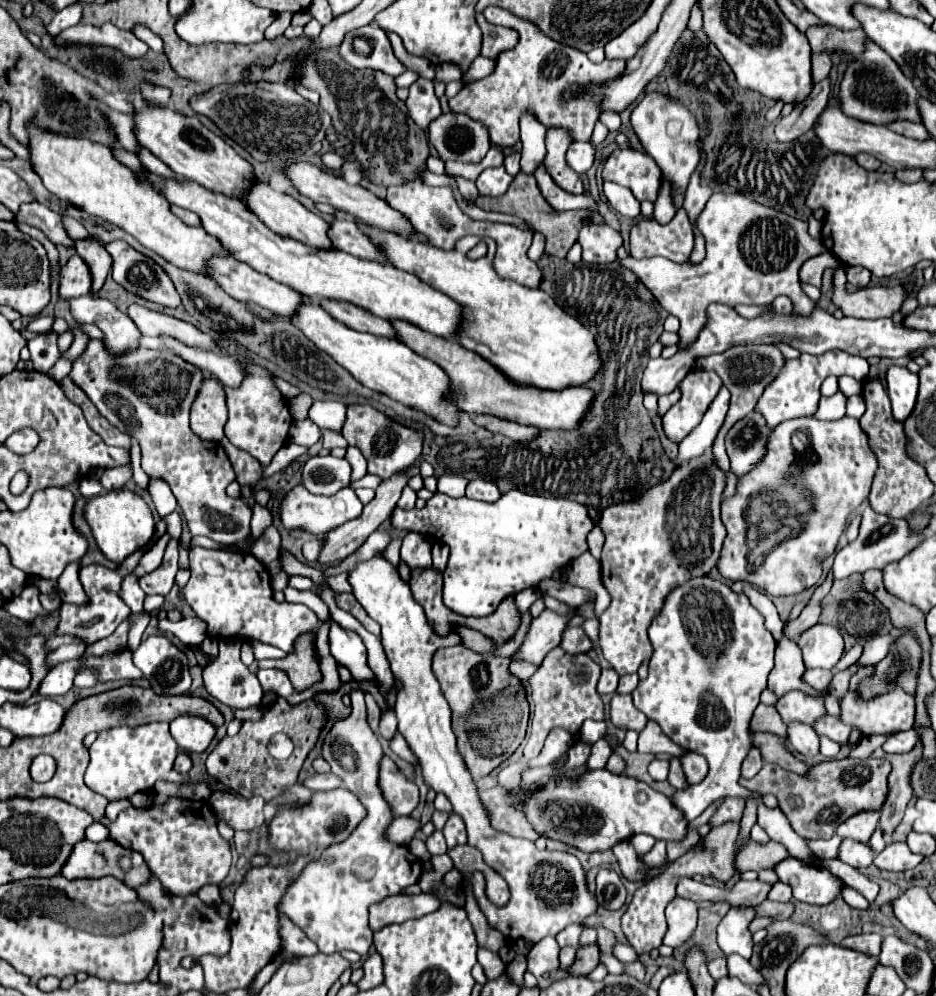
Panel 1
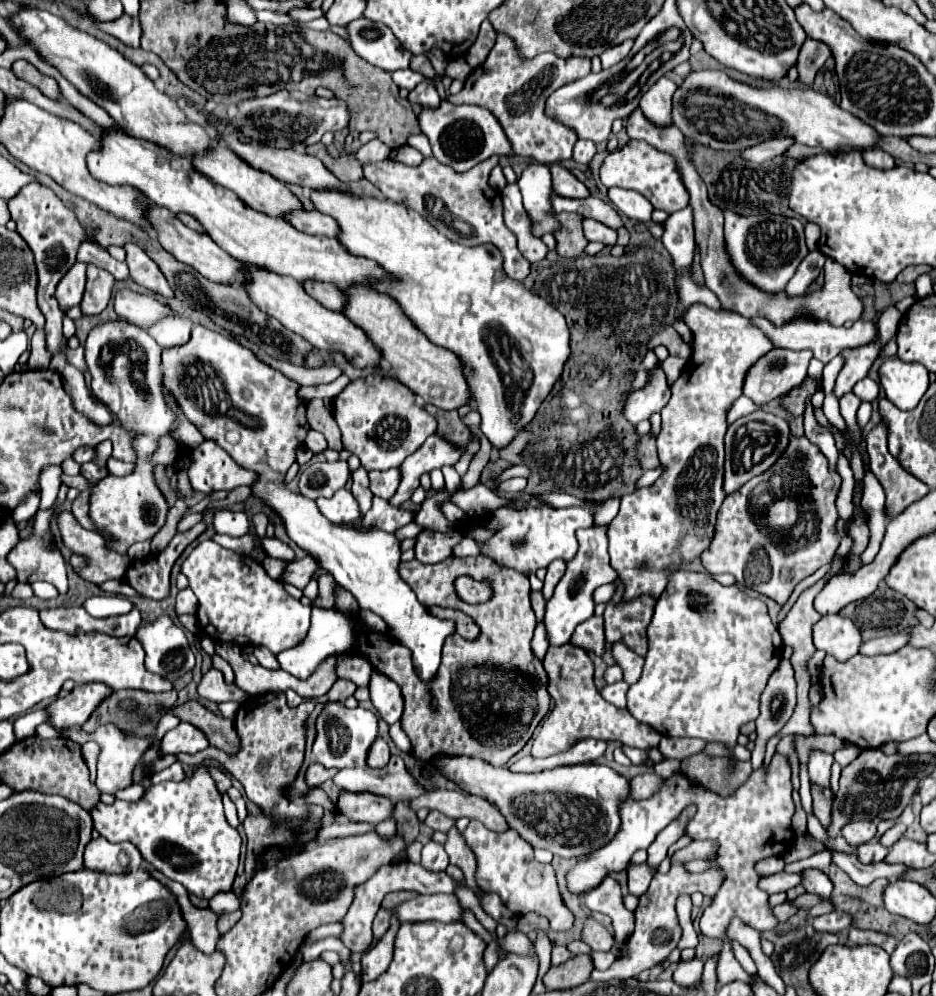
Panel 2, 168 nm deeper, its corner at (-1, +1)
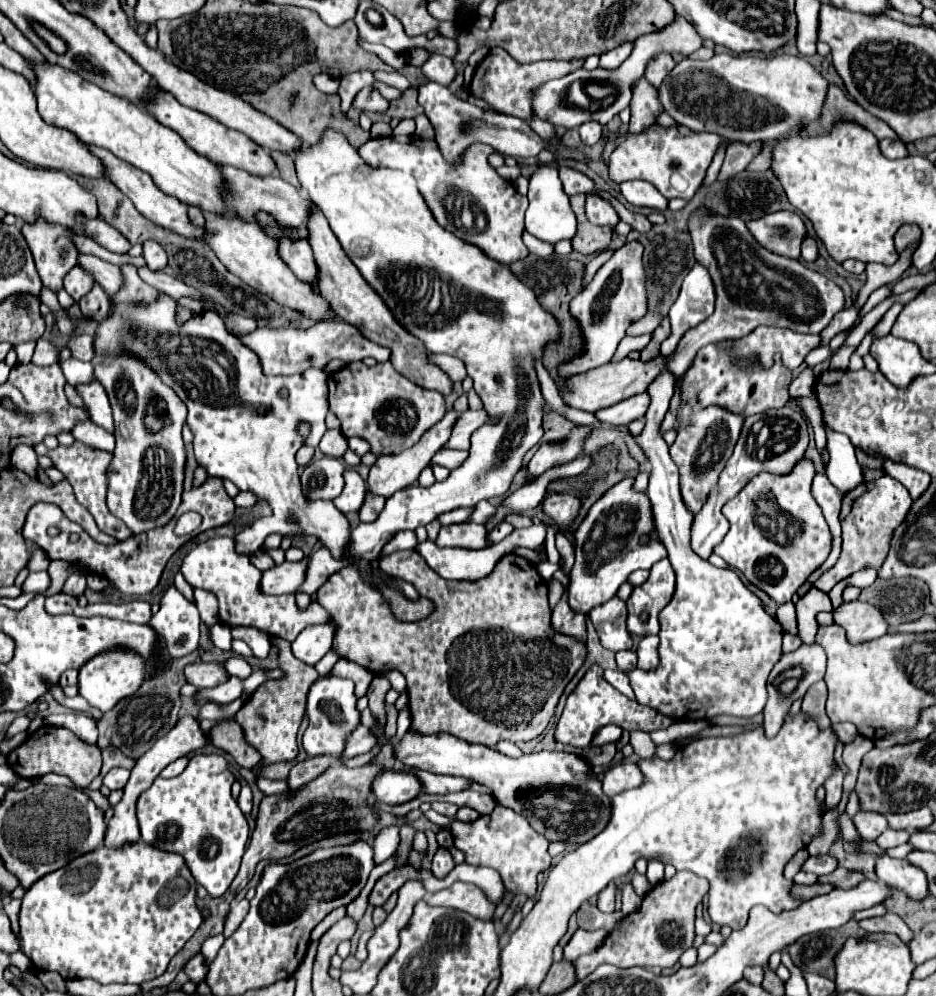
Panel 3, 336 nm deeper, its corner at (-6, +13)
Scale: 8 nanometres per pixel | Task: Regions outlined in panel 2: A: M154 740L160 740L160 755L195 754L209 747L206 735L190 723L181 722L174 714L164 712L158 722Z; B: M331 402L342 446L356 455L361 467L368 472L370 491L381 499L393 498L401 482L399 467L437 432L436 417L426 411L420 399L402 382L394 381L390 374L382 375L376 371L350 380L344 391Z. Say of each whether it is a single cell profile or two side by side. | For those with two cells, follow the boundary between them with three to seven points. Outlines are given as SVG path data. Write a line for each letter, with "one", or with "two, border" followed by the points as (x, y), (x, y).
A: two, border (180, 721), (170, 729), (160, 740)
B: two, border (398, 468), (396, 466), (383, 470), (373, 469), (368, 472)

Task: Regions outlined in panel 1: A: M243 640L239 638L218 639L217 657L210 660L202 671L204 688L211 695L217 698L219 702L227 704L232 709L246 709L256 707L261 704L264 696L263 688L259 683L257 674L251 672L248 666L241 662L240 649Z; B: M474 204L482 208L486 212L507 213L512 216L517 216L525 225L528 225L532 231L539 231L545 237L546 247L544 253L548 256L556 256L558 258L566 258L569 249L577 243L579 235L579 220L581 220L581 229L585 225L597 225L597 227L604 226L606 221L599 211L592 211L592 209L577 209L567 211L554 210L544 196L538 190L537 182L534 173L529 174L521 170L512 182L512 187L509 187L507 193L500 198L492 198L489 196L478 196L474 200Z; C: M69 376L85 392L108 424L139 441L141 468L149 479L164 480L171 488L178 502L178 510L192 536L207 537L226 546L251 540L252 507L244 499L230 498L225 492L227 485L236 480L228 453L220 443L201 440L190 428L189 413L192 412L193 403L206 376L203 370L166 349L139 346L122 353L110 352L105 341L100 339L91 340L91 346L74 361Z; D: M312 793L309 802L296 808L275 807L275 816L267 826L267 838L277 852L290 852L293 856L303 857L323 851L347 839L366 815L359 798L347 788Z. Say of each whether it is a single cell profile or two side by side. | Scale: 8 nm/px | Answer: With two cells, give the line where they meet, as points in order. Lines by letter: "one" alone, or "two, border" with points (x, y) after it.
A: one
B: one
C: one
D: one

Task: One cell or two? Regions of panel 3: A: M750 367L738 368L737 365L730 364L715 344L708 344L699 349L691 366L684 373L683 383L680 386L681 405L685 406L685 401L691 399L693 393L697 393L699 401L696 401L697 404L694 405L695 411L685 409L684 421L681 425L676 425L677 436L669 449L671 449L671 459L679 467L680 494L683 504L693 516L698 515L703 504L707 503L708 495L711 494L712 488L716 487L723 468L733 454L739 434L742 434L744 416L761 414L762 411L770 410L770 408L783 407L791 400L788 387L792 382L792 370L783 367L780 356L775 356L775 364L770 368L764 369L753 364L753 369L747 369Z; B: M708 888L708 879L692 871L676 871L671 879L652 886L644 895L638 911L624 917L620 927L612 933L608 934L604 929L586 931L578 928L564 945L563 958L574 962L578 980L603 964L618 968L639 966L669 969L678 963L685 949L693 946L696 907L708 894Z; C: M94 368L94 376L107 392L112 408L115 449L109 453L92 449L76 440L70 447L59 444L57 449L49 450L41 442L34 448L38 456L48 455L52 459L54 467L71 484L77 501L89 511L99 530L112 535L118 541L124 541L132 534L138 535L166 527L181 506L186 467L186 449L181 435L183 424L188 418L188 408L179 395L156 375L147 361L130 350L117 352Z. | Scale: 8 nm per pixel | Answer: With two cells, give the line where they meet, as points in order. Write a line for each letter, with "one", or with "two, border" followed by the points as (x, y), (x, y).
A: two, border (696, 404), (702, 406), (723, 406), (743, 416)
B: two, border (608, 934), (595, 950), (583, 953), (574, 962)
C: two, border (112, 453), (107, 467), (106, 507), (132, 533)

